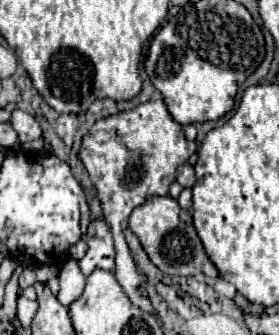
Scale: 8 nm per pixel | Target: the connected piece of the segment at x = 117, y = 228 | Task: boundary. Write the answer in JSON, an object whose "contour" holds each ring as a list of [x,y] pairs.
{"contour":[[[161,98],[149,100],[145,104],[139,104],[133,110],[119,112],[115,116],[95,122],[89,134],[83,138],[83,146],[81,146],[81,160],[89,172],[91,182],[97,188],[103,216],[111,226],[111,232],[115,238],[115,248],[117,248],[115,276],[123,292],[131,300],[131,304],[153,314],[155,318],[157,318],[157,310],[153,308],[151,300],[145,296],[141,288],[135,262],[123,238],[123,228],[133,208],[137,208],[137,204],[143,204],[149,196],[165,196],[169,192],[169,184],[175,180],[177,166],[187,162],[195,150],[197,150],[197,144],[187,142],[181,124],[171,118]]]}

